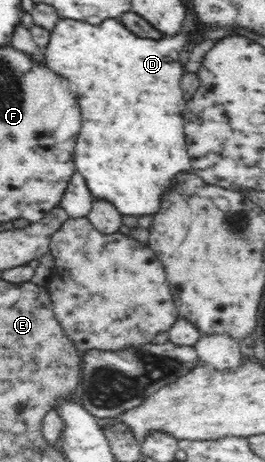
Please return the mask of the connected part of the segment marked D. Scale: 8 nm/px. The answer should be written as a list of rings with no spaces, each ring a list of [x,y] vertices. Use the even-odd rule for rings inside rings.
[[[107,18],[97,26],[82,20],[59,19],[43,50],[45,64],[77,88],[77,102],[83,114],[83,132],[79,134],[75,160],[71,167],[85,179],[93,198],[111,202],[122,216],[154,215],[159,212],[163,194],[182,174],[191,173],[184,133],[186,100],[179,81],[185,70],[179,53],[186,37],[179,32],[162,39],[142,38],[131,33],[120,18]]]

